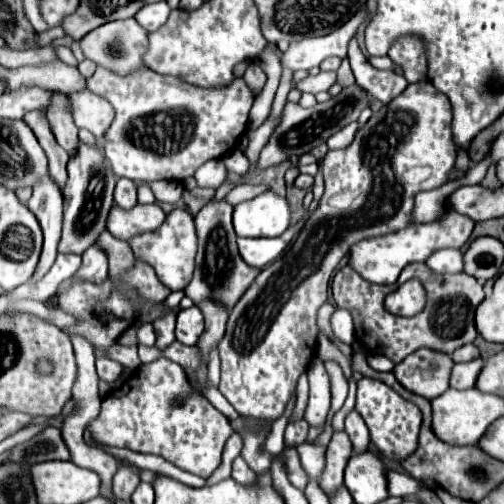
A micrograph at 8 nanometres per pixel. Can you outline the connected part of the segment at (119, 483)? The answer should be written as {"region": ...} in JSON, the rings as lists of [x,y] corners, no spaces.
{"region":[[[119,465],[117,473],[113,477],[113,493],[117,493],[117,497],[129,499],[139,483],[141,483],[141,479],[139,479],[139,469],[137,467]]]}

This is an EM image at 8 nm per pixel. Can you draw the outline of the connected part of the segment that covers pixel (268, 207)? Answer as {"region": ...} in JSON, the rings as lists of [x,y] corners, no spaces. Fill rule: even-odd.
{"region":[[[275,191],[261,193],[251,201],[243,201],[241,205],[235,205],[233,225],[237,237],[279,237],[291,225],[291,205],[287,197],[281,197]]]}

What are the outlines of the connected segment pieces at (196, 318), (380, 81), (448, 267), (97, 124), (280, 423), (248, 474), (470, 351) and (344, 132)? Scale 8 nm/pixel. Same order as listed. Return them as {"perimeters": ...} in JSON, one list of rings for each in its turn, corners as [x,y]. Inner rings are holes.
{"perimeters":[[[[189,307],[189,309],[181,309],[177,315],[177,341],[181,341],[183,345],[195,345],[197,339],[201,337],[205,329],[205,317],[201,313],[199,307]]],[[[355,39],[349,43],[349,61],[351,61],[353,75],[357,79],[357,85],[369,97],[373,97],[373,99],[377,99],[381,103],[389,103],[393,97],[397,97],[399,93],[403,93],[405,87],[409,85],[403,75],[371,67],[367,63],[365,55],[359,51]]],[[[443,249],[441,253],[433,253],[429,257],[427,267],[437,275],[455,275],[463,271],[463,253],[457,249]]],[[[89,89],[69,93],[69,113],[73,115],[73,121],[79,129],[91,131],[95,137],[103,137],[105,129],[109,129],[113,121],[113,107],[109,101],[101,99],[99,95],[93,95]]],[[[294,391],[292,394],[292,398],[288,403],[288,405],[286,406],[283,415],[273,422],[271,433],[269,434],[269,437],[265,439],[263,448],[265,449],[265,451],[271,453],[272,455],[277,455],[281,453],[285,448],[284,432],[288,424],[289,418],[293,413],[296,397],[297,393],[296,391]]],[[[237,457],[237,461],[233,463],[232,478],[243,485],[257,485],[257,475],[245,465],[245,461],[241,461],[241,457]]],[[[467,343],[467,345],[459,347],[451,357],[453,357],[453,361],[455,361],[455,363],[471,361],[471,359],[477,359],[477,357],[479,357],[479,349],[477,349],[473,343]]],[[[357,123],[345,125],[343,129],[339,129],[337,135],[333,135],[333,137],[327,141],[327,147],[329,147],[329,149],[341,149],[341,147],[349,145],[349,143],[353,141],[353,137],[355,137],[355,131],[357,131]]]]}

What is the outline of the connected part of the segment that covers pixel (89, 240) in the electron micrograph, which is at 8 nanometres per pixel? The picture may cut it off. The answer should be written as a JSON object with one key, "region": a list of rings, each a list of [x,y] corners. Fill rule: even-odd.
{"region":[[[83,143],[77,157],[69,159],[67,175],[69,177],[63,187],[65,217],[59,253],[83,253],[107,229],[107,217],[113,207],[113,187],[117,183],[117,175],[109,169],[109,163],[105,163],[105,157],[99,149],[91,149]]]}

